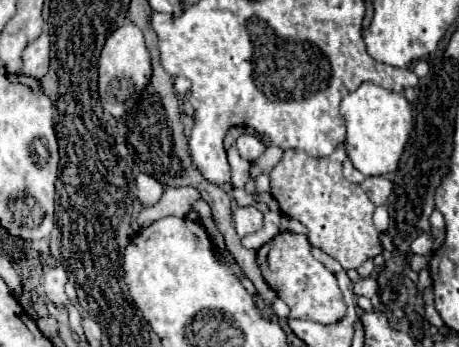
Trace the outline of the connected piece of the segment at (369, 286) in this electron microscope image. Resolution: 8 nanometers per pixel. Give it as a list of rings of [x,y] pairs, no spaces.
[[[359,279],[353,287],[353,293],[357,295],[365,295],[365,297],[373,297],[377,291],[377,283],[375,279]]]

